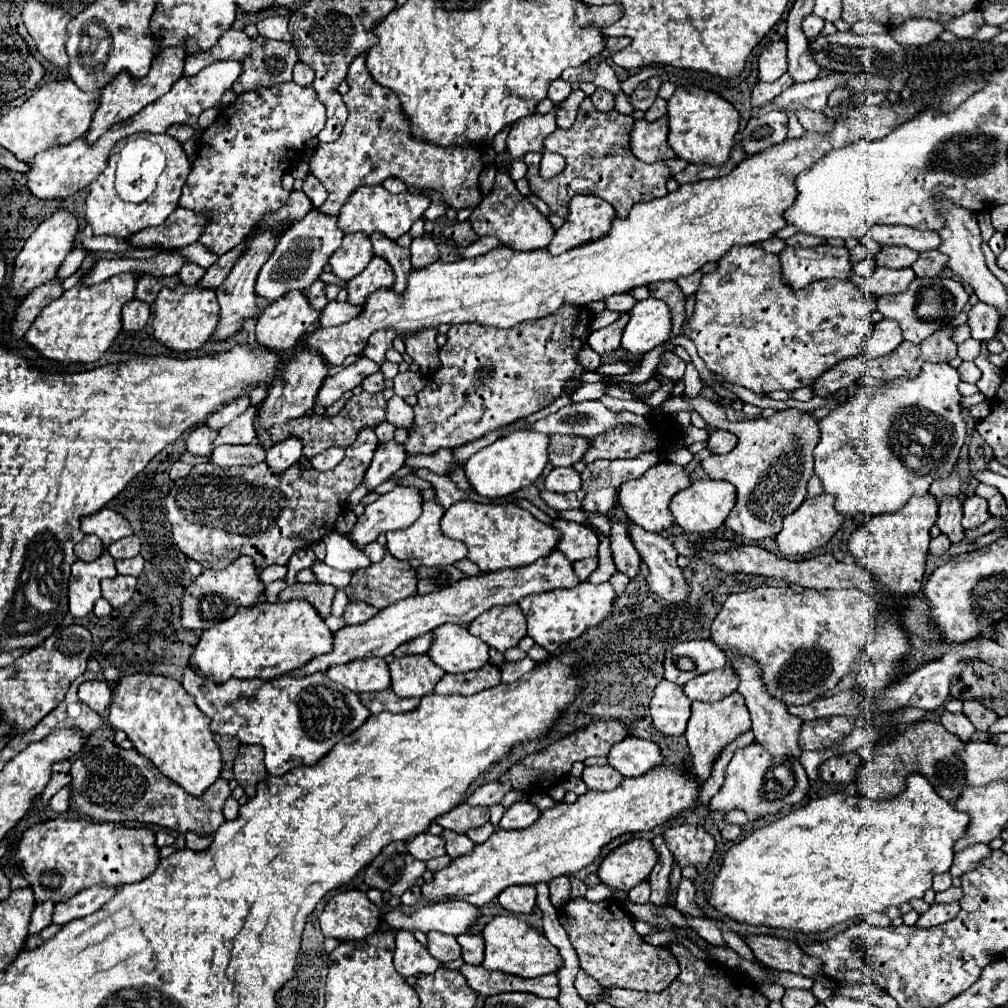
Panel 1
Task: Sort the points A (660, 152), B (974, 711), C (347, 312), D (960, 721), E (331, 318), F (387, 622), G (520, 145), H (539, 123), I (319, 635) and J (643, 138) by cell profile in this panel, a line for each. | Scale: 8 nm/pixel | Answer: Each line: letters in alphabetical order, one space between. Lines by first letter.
A J
B
C E
D
F
G H
I

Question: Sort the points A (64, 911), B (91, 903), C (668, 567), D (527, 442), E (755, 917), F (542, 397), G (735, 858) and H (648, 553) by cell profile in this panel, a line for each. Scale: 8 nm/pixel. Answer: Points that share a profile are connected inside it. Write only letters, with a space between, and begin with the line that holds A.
A B
C H
D
E G
F

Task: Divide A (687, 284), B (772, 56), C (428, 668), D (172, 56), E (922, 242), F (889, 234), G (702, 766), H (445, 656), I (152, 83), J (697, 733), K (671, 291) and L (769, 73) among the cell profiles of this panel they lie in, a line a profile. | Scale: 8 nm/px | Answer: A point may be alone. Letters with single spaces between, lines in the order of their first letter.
A
B L
C
D I
E F
G J
H
K

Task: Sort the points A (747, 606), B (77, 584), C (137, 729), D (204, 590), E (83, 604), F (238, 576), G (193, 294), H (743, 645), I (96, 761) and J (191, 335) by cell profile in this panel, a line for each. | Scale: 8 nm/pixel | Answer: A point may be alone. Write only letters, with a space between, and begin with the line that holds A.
A H
B E
C
D F
G J
I

